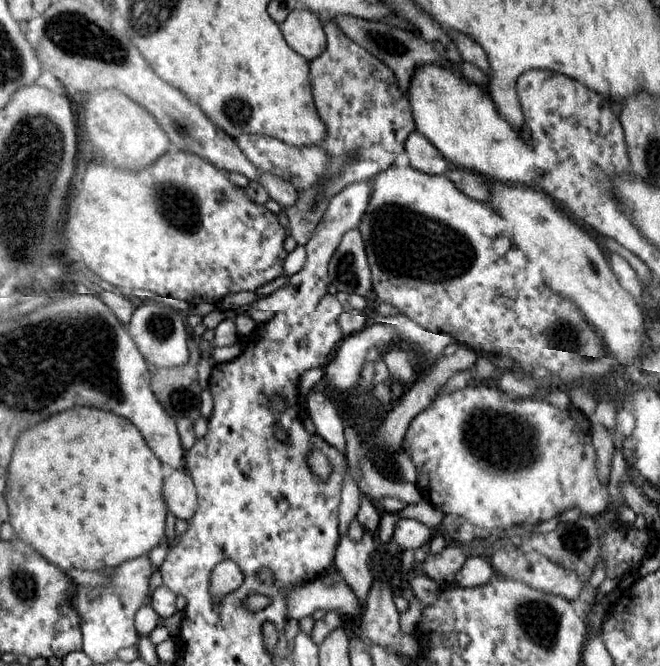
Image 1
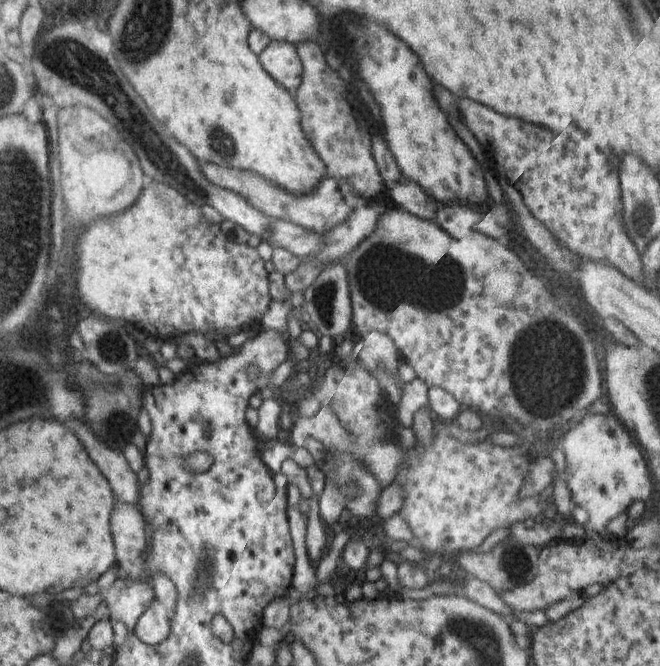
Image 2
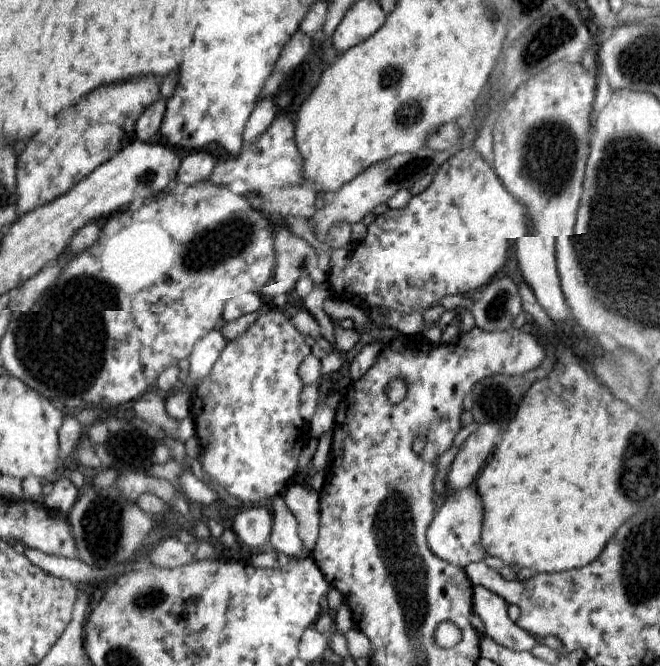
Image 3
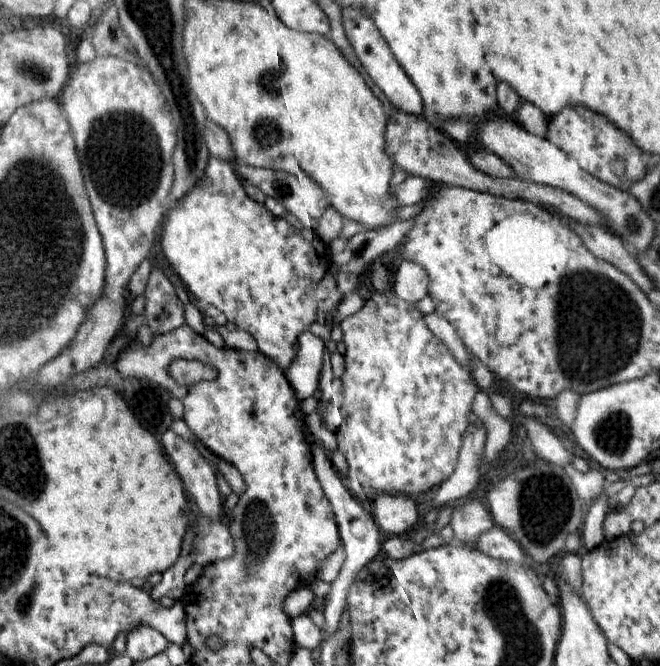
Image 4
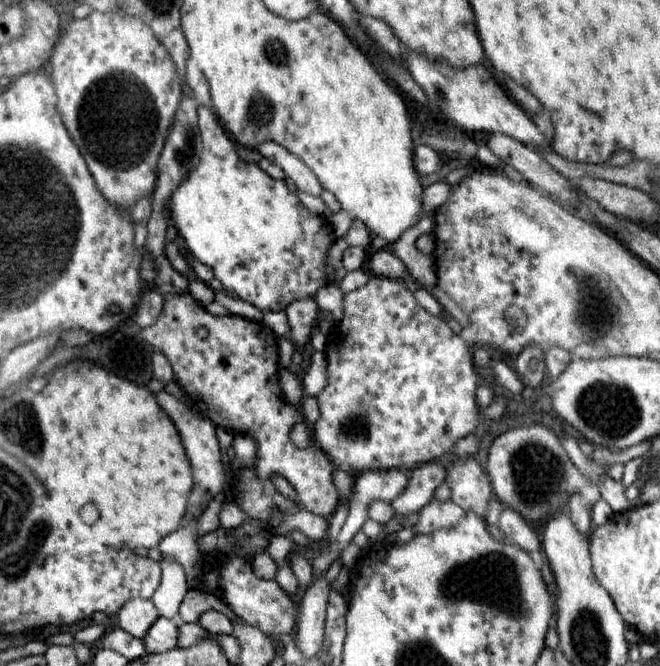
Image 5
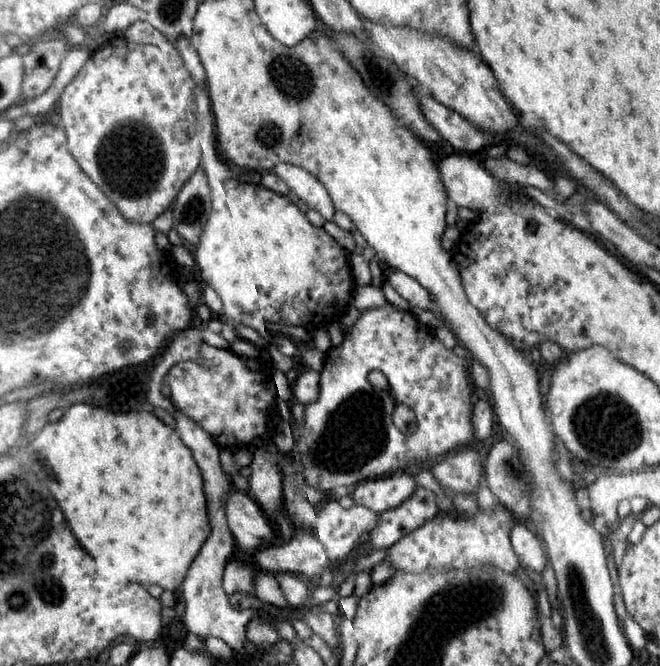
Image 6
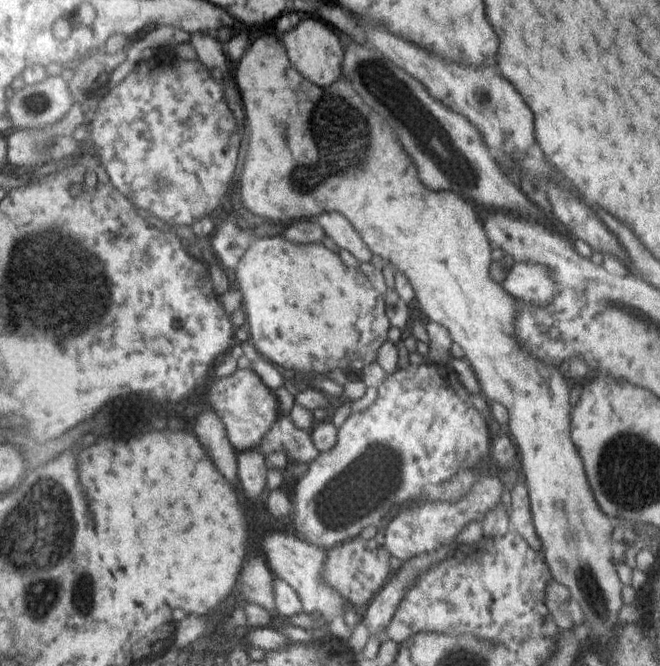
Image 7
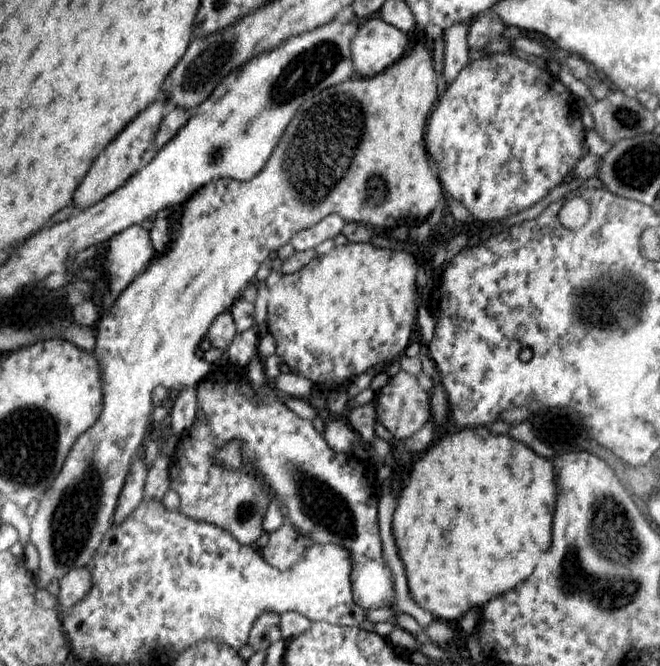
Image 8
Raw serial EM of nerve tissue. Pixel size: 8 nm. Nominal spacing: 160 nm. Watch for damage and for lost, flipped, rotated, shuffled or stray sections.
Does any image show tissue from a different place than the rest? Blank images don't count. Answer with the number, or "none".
none

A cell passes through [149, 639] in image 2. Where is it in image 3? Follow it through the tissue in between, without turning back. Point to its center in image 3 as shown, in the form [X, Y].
[452, 536]

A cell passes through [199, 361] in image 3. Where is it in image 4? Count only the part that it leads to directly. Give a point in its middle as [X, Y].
[443, 329]

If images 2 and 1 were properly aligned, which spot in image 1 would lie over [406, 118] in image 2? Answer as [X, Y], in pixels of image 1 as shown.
[427, 78]

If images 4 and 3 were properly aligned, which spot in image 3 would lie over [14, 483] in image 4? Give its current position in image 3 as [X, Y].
[638, 476]

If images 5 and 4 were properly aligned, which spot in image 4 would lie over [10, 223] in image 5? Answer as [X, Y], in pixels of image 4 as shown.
[18, 258]

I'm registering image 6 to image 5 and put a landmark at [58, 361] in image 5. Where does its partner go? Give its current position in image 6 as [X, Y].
[68, 398]

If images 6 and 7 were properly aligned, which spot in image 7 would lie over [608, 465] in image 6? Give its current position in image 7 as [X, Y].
[635, 517]

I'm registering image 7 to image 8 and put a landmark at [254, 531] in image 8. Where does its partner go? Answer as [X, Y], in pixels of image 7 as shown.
[399, 539]

